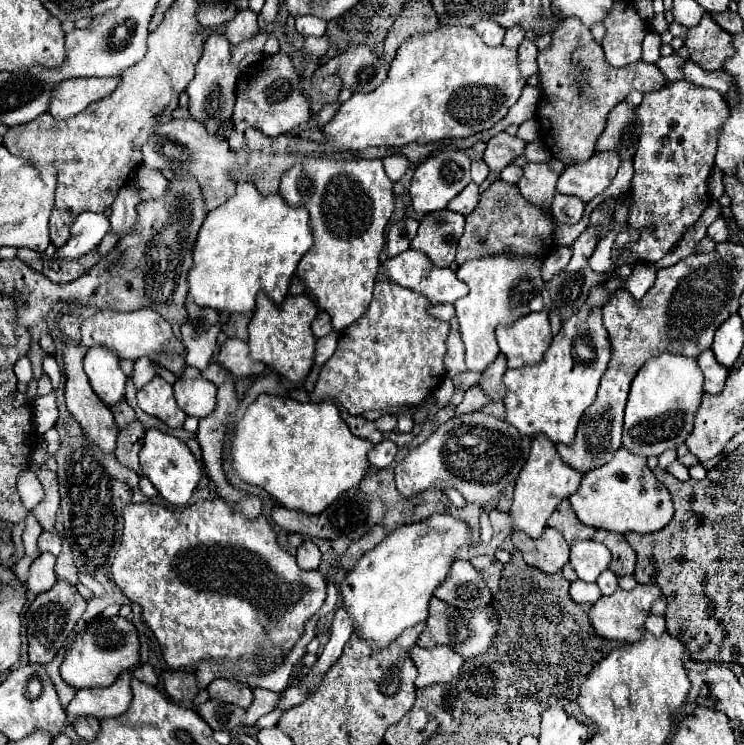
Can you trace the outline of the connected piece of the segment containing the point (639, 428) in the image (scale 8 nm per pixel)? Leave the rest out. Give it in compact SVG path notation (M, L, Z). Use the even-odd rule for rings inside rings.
M662 352L660 356L654 356L650 362L646 362L646 366L636 374L630 386L622 446L632 454L648 458L660 456L664 450L682 444L692 432L694 414L704 394L702 380L702 370L698 370L696 358Z

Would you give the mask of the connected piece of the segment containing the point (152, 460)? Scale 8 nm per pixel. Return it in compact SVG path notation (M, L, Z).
M150 428L146 432L144 446L140 450L140 466L142 466L142 474L150 478L150 482L158 488L158 492L164 496L164 500L168 500L174 506L184 506L190 500L190 496L202 476L202 468L198 464L198 460L194 458L192 450L176 436L164 434L158 428Z

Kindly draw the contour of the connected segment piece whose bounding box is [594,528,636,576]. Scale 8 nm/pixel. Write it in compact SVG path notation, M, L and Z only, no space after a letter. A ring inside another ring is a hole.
M596 530L594 540L604 542L608 546L608 550L612 552L612 562L610 562L610 570L616 576L626 576L626 574L634 574L634 564L636 564L636 552L632 550L632 546L626 542L626 538L618 532L608 532L608 530Z

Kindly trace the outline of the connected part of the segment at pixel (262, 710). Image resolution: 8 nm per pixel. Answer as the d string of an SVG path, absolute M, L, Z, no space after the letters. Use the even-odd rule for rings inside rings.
M254 688L252 690L254 694L254 700L246 712L246 718L244 718L244 726L254 726L256 720L268 712L274 710L276 702L278 702L278 694L272 692L272 690L264 690L264 688Z

